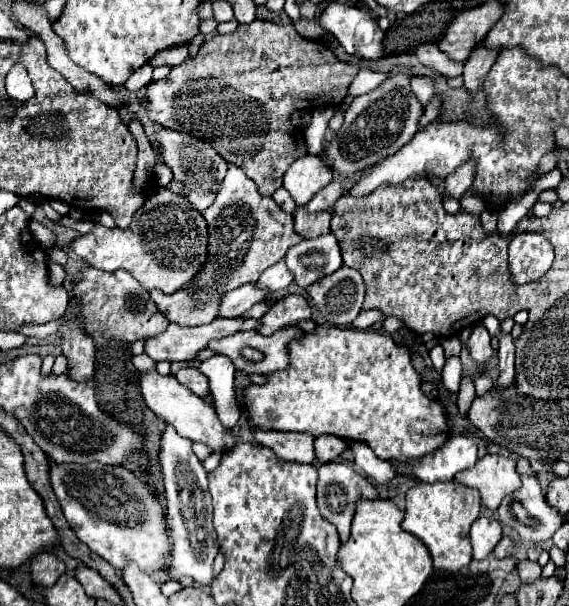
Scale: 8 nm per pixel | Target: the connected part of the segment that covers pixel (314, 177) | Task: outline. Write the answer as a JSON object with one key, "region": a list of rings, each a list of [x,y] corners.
{"region":[[[305,155],[287,169],[283,177],[283,187],[297,201],[297,205],[303,205],[327,183],[331,183],[331,179],[333,169],[323,161],[323,157]]]}

